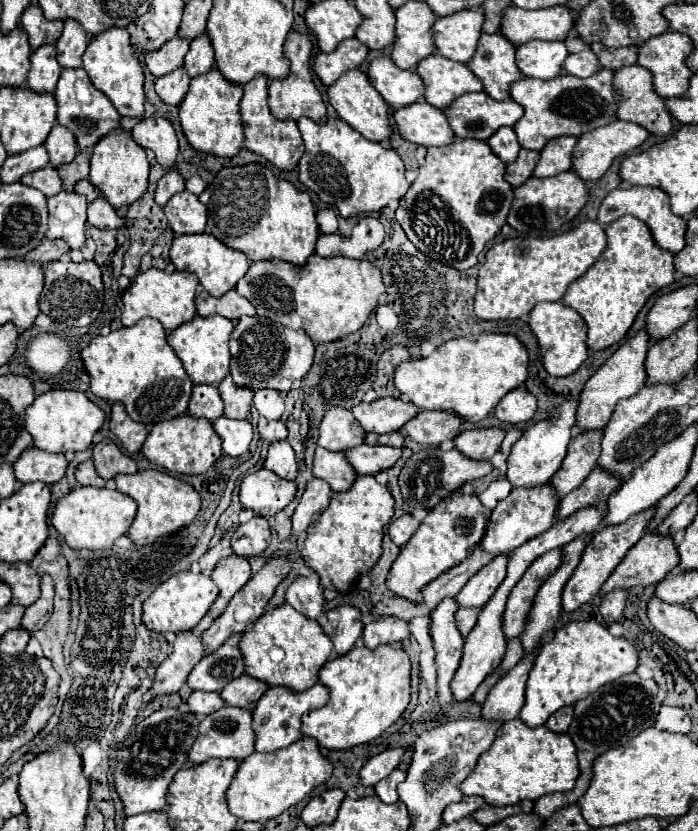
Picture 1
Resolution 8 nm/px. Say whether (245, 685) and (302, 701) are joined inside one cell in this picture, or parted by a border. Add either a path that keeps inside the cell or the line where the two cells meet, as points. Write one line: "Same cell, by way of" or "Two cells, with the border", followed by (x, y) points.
Two cells, with the border (251, 711), (254, 711), (256, 704), (258, 704), (260, 698), (269, 687)

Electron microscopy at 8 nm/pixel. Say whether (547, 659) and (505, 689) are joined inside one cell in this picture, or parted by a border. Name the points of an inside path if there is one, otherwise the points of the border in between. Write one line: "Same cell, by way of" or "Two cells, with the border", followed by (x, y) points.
Two cells, with the border (518, 718), (518, 714), (525, 702), (526, 684), (530, 670), (534, 667), (536, 661), (538, 647)

